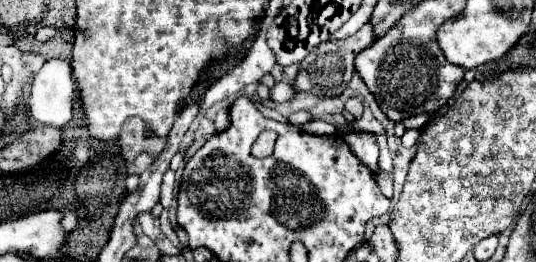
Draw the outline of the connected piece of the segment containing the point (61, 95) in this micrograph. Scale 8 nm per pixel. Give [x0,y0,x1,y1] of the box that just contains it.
[31,59,75,127]

